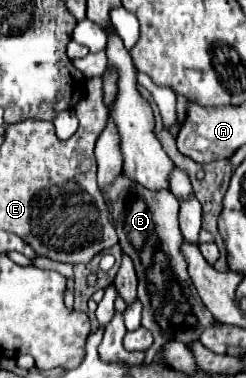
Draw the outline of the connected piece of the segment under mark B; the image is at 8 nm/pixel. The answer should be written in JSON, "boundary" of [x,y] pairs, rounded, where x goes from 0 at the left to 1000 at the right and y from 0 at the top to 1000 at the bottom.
{"boundary":[[[504,458],[463,479],[439,521],[455,526],[455,590],[488,648],[545,690],[561,791],[577,802],[577,865],[626,886],[626,913],[610,923],[634,929],[683,902],[740,902],[756,913],[805,902],[829,870],[862,865],[878,844],[813,796],[764,728],[764,696],[732,659],[748,627],[724,601],[724,526],[691,505],[610,511],[602,500],[545,489],[545,479],[512,479]]]}

